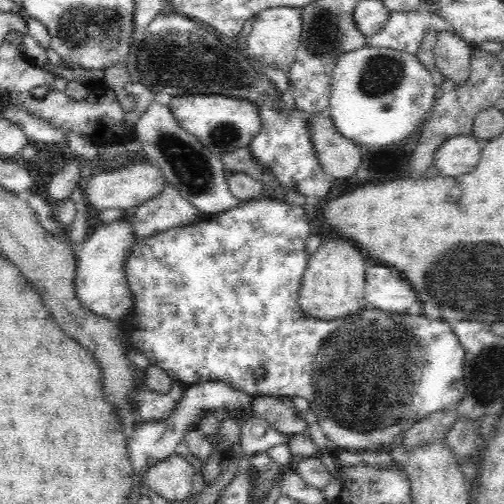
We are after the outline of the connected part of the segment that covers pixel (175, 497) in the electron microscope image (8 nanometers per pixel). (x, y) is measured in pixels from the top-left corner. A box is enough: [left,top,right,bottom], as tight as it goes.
[146,454,196,502]

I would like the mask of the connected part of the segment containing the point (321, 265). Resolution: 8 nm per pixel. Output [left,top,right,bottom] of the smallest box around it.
[298,240,366,320]

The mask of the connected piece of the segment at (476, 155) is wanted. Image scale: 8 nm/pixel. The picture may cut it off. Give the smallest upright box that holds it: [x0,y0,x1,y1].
[434,136,482,176]

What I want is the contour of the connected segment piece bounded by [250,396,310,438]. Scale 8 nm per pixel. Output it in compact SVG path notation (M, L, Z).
M262 396L262 398L252 398L250 410L254 416L268 420L270 428L276 430L282 436L292 436L292 434L306 434L308 426L304 416L300 416L292 404L292 400L278 398L278 396Z

